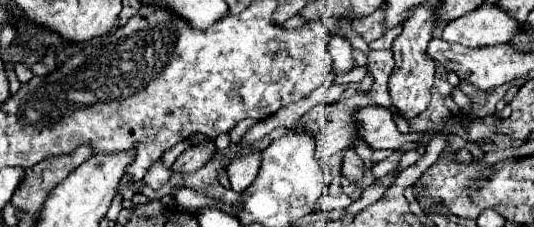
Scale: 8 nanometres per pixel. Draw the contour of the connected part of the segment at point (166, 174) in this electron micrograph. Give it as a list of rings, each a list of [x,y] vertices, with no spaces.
[[[160,158],[148,169],[143,180],[136,182],[133,185],[133,188],[135,188],[135,193],[138,192],[138,189],[142,185],[147,185],[153,190],[158,190],[168,182],[170,176],[171,171],[164,166],[162,159]]]

